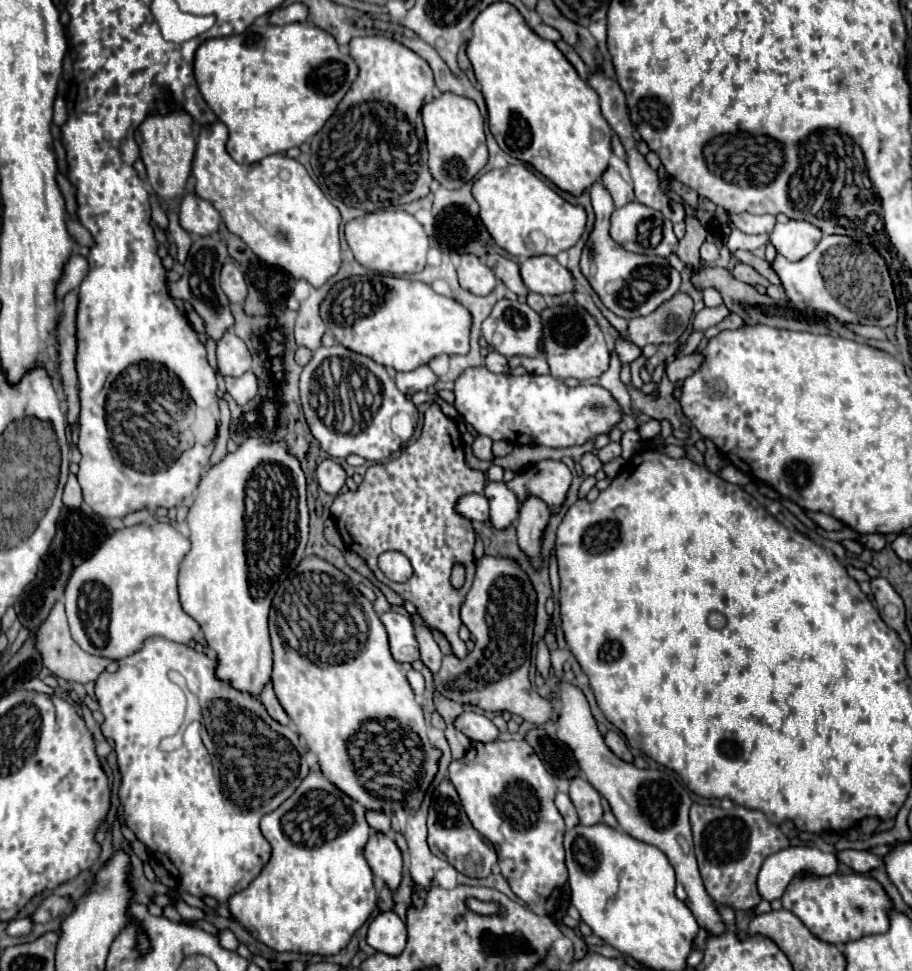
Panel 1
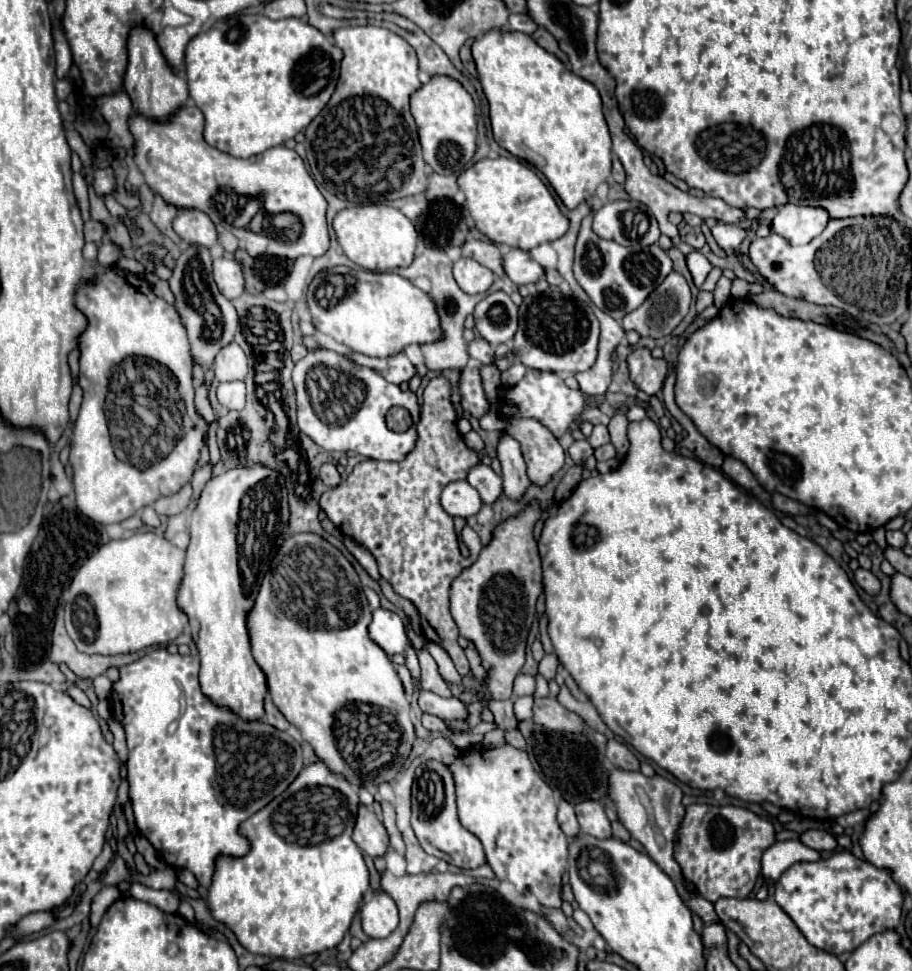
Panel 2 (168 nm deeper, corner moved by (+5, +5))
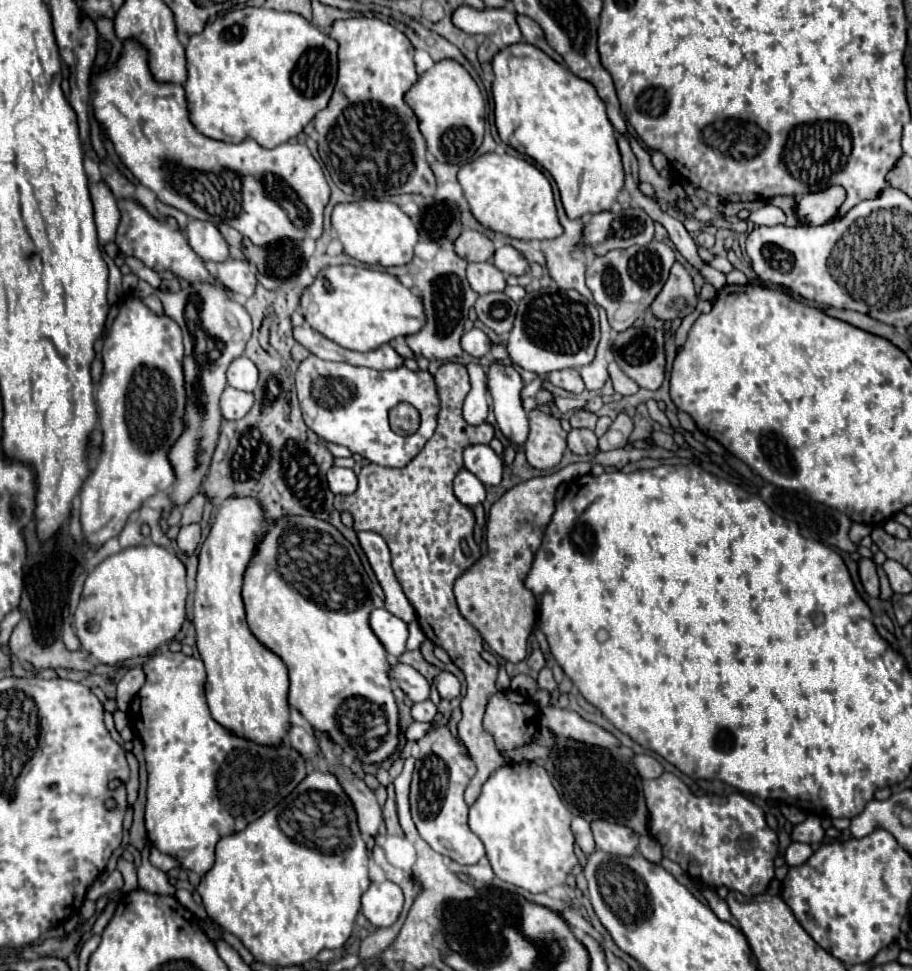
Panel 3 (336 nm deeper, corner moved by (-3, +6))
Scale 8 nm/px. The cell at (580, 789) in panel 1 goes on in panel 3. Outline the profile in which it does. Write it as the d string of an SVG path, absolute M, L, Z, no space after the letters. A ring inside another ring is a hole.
M593 820L591 830L593 830L593 838L595 838L597 848L607 850L609 854L631 856L637 852L639 836L623 824L607 822L607 820Z

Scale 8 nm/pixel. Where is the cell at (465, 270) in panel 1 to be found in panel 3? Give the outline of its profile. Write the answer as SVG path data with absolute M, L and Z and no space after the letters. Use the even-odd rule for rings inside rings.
M469 262L467 280L477 294L499 292L505 288L505 276L491 262Z

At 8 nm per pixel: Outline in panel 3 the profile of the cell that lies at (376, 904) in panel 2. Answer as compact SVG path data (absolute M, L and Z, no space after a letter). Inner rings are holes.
M373 882L361 896L361 912L375 928L391 926L403 910L403 892L393 882Z

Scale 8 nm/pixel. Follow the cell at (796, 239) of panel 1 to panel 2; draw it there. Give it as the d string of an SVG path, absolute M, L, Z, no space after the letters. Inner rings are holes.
M783 205L771 223L771 231L789 239L793 245L809 243L817 237L829 223L827 211L823 207L803 207L803 205Z

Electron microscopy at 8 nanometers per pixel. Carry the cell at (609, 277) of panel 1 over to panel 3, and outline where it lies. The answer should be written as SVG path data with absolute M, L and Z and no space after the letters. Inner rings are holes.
M649 242L647 246L631 246L627 250L611 250L605 256L593 256L587 266L587 286L599 306L605 308L609 324L615 332L623 332L649 308L661 292L669 270L675 264L675 252L663 242Z

